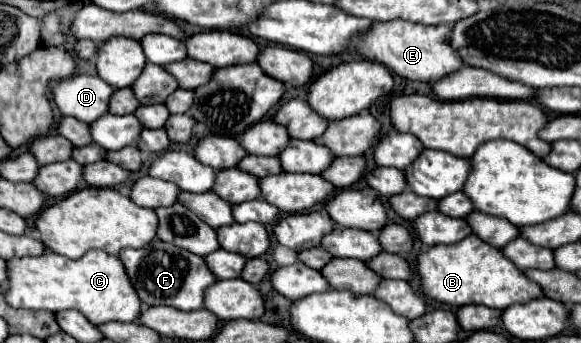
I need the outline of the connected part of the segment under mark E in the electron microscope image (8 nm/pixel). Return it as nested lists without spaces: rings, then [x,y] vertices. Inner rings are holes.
[[[401,19],[387,21],[387,23],[377,21],[377,25],[373,25],[373,33],[369,33],[369,37],[365,37],[361,45],[357,45],[357,51],[369,61],[383,63],[399,77],[413,79],[413,81],[437,81],[443,75],[449,75],[463,65],[459,55],[451,49],[449,37],[451,37],[449,25],[427,27]]]

